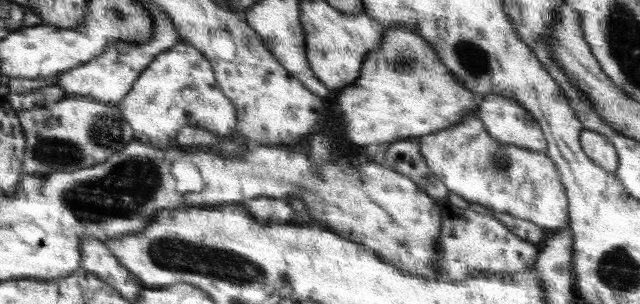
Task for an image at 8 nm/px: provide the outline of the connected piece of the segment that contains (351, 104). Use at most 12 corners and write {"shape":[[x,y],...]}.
{"shape":[[390,26],[332,95],[356,146],[421,138],[477,114],[418,34]]}

